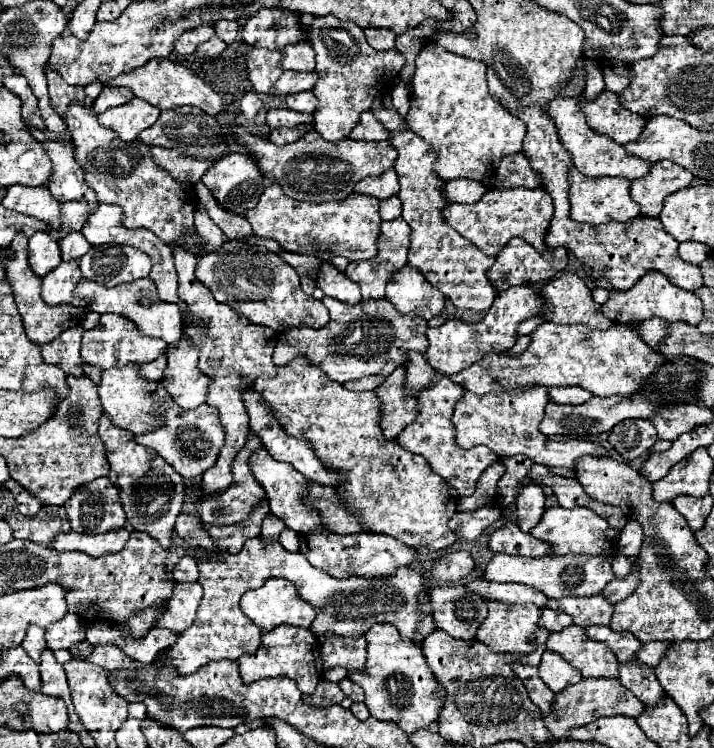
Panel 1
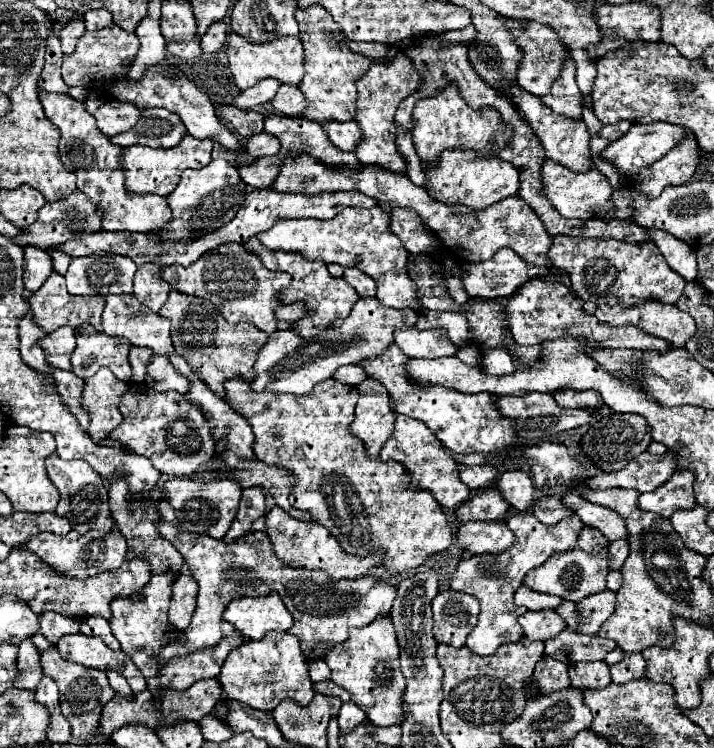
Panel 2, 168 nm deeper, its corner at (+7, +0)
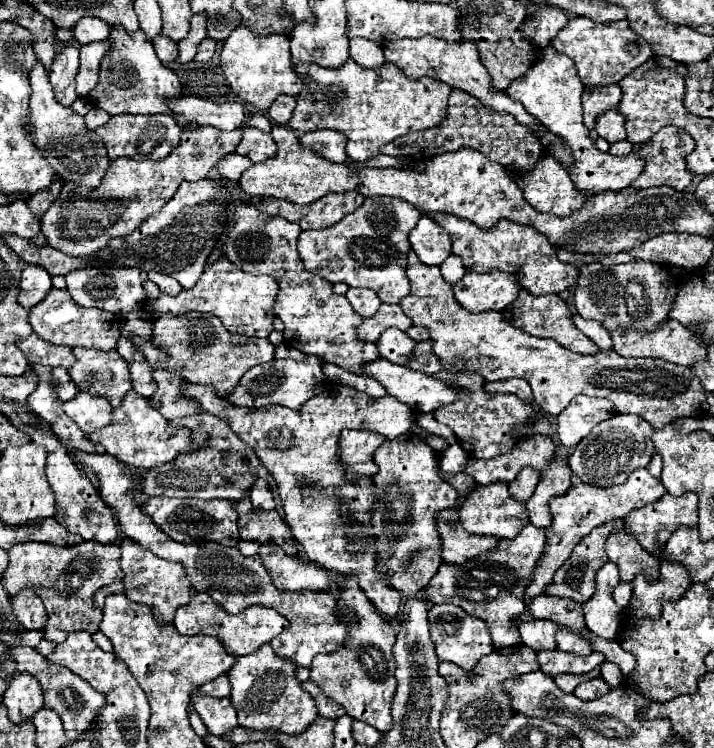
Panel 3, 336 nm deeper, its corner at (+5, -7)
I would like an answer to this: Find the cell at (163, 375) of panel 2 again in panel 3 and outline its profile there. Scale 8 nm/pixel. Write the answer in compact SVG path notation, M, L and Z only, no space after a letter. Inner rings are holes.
M130 362L128 370L132 376L132 390L136 394L142 394L142 398L150 398L156 390L156 380L152 378L152 368L146 362L142 362L142 364Z

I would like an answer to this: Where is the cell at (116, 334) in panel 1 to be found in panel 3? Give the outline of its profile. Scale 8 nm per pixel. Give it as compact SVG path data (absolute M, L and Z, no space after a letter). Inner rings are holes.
M78 346L72 352L76 362L68 368L68 374L76 388L80 392L88 390L90 394L104 396L116 408L124 394L132 388L126 360L116 350L100 352Z

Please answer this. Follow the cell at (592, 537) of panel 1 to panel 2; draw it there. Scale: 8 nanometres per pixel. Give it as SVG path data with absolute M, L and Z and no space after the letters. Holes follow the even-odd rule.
M516 513L508 519L508 527L516 535L514 547L510 547L498 555L464 559L464 561L460 561L454 575L450 577L452 589L470 593L480 601L478 623L466 641L466 645L478 655L492 655L502 643L518 641L524 637L518 617L526 611L526 607L514 605L514 601L512 601L514 591L522 585L522 579L530 569L542 565L554 553L576 547L578 535L584 529L584 523L580 521L578 515L570 515L570 519L562 519L562 523L556 523L554 527L546 527L544 523L538 523L538 519L534 519L534 515L530 515L530 513Z

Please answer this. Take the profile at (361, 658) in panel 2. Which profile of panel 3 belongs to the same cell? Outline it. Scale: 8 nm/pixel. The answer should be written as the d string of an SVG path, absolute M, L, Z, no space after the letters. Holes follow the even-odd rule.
M344 578L338 582L340 596L338 596L338 614L342 614L346 620L354 620L354 614L358 618L358 628L348 630L344 642L336 652L330 654L318 654L310 666L310 680L316 682L322 692L344 706L344 710L354 718L370 724L372 728L380 732L388 732L392 728L392 716L390 716L390 702L396 692L396 678L394 678L394 630L392 624L386 622L372 602L366 598L366 594L360 590L356 578Z

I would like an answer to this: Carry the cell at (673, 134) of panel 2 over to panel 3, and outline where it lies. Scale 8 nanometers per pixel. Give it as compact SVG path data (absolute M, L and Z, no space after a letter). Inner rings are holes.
M546 46L544 60L534 64L532 70L528 70L524 78L520 78L520 82L512 82L512 86L508 86L508 90L504 92L508 92L510 98L516 98L524 106L524 110L528 110L528 114L538 118L552 134L556 134L566 146L570 146L572 166L568 174L578 192L588 196L600 194L606 190L618 192L630 186L644 170L644 160L638 156L640 146L634 146L632 154L622 158L612 156L608 152L600 152L594 144L594 138L582 124L582 102L580 102L582 90L584 90L584 84L576 74L574 62L570 62L570 58L564 54L558 54L552 46Z

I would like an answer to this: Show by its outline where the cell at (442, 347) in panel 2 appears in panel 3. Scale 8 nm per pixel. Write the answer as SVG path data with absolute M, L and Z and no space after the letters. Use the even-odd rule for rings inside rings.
M388 328L382 336L380 342L376 342L380 356L384 360L390 360L394 364L406 364L408 356L414 352L416 342L412 338L408 338L406 332L396 330L396 328Z

